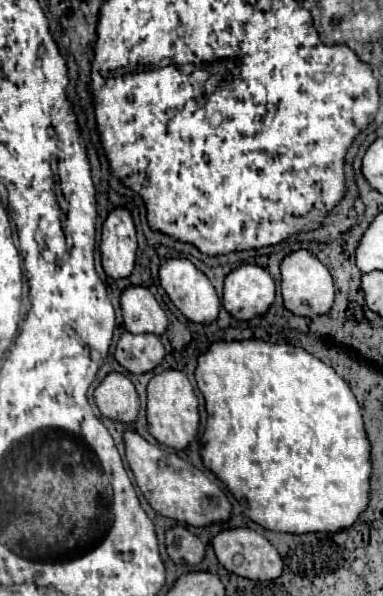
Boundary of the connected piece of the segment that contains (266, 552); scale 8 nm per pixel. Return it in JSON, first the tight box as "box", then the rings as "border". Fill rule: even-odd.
{"box":[212,528,282,580],"border":[[[230,528],[230,530],[222,530],[212,538],[212,546],[216,552],[216,558],[220,560],[220,564],[242,576],[242,578],[250,578],[250,580],[272,580],[278,578],[282,574],[282,560],[278,550],[256,530],[252,528]]]}

